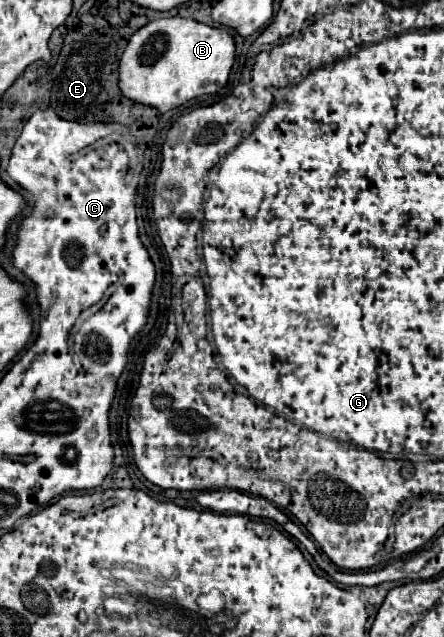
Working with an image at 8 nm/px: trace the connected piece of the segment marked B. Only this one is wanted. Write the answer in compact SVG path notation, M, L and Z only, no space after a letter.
M183 16L155 18L131 36L121 60L119 88L129 100L167 112L191 98L221 90L229 80L233 62L235 40L223 26L209 26Z

